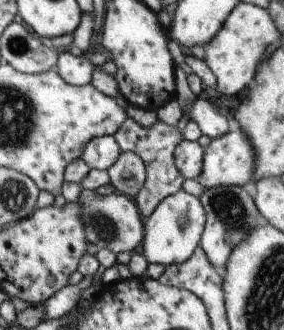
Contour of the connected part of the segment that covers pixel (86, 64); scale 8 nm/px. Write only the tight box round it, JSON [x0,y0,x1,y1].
[56,48,95,86]

